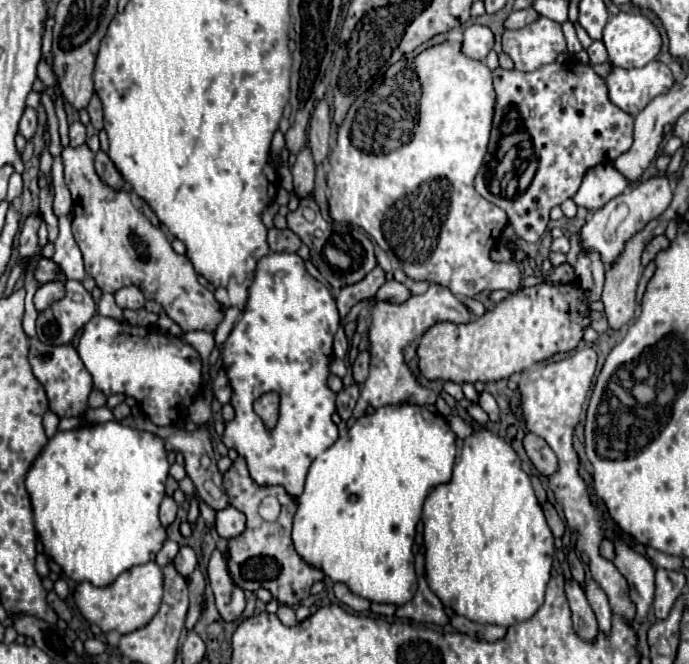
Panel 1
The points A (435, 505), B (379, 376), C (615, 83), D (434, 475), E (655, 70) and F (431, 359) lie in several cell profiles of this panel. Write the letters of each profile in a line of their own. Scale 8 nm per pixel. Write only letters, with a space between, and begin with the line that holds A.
A
B
C E
D
F

